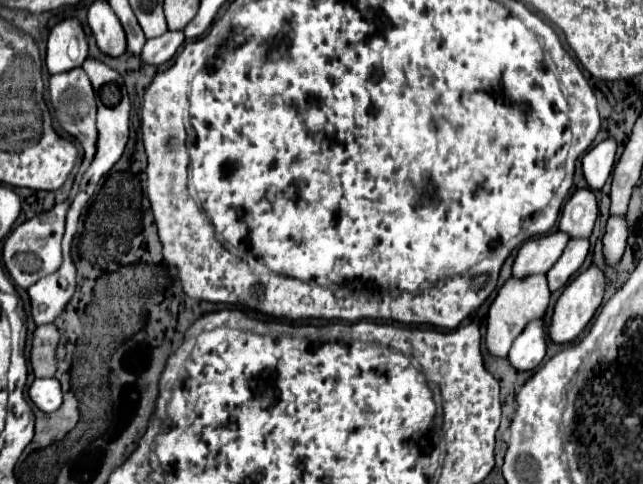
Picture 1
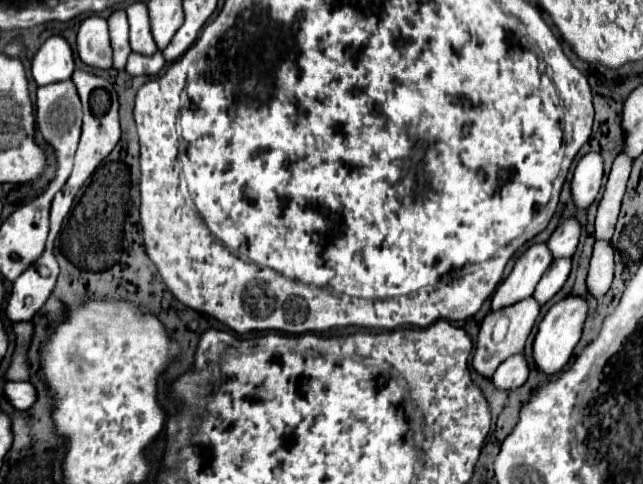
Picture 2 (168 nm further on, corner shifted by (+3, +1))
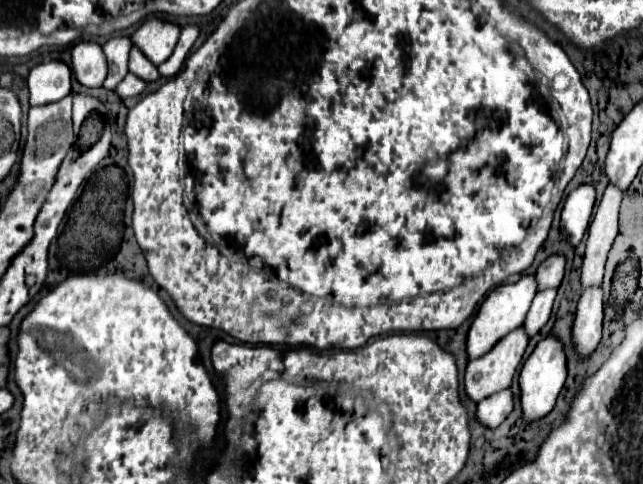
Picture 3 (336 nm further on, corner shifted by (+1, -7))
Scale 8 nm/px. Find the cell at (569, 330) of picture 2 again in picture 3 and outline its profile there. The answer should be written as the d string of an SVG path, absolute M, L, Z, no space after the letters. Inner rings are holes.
M552 332L552 334L548 334L544 340L538 342L538 346L536 346L534 352L528 356L528 360L524 362L522 372L520 372L520 390L522 390L520 402L522 402L524 420L532 422L532 420L536 420L536 418L546 416L546 414L554 408L554 402L556 402L556 398L558 398L564 382L566 382L566 376L568 376L568 366L566 366L564 344L562 344L562 340Z

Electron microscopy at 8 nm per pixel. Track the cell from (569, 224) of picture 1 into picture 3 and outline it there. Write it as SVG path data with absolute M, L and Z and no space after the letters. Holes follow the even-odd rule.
M552 254L548 256L536 270L536 280L538 280L538 290L560 286L566 270L566 256L562 254Z

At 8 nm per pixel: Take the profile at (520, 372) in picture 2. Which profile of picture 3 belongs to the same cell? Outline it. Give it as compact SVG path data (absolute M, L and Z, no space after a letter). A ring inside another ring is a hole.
M504 388L488 398L484 398L482 402L478 402L478 420L488 426L488 428L494 428L498 426L514 408L514 392L512 388Z

